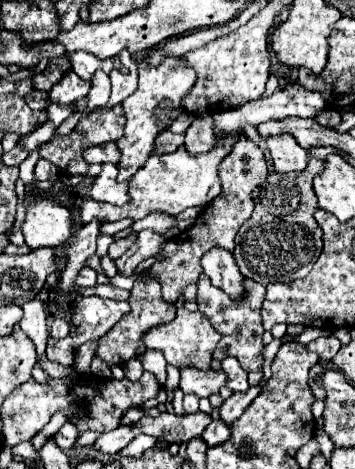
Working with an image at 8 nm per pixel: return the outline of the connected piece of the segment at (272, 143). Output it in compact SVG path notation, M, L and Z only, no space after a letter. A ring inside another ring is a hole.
M284 134L280 138L272 138L266 140L266 146L272 154L272 162L274 162L274 170L276 172L300 172L306 168L308 164L308 152L304 148L300 148L296 144L296 140L292 140L292 136Z

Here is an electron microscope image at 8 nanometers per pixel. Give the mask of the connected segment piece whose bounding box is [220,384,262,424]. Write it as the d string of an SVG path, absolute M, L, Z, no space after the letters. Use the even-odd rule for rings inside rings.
M256 384L256 386L250 386L246 392L242 394L232 394L228 400L224 400L224 404L220 406L220 418L226 422L226 424L232 424L234 420L238 420L242 416L242 412L250 406L250 402L260 394L262 390L262 384Z

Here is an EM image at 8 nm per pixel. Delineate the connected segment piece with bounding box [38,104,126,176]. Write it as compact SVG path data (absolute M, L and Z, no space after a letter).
M116 104L114 108L94 108L92 112L82 116L82 120L76 124L72 134L54 136L46 144L42 144L38 148L40 150L40 158L44 158L44 160L52 162L54 166L58 166L60 174L64 174L64 176L84 176L88 172L88 162L82 158L82 152L86 148L90 148L90 146L118 140L122 136L122 132L124 132L124 124L126 124L126 118L124 118L122 104Z

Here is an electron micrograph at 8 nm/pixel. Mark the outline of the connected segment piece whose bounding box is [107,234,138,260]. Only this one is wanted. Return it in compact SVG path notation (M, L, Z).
M130 234L126 238L117 239L110 245L107 255L112 259L118 259L132 244L136 244L136 240L138 240L138 234Z

